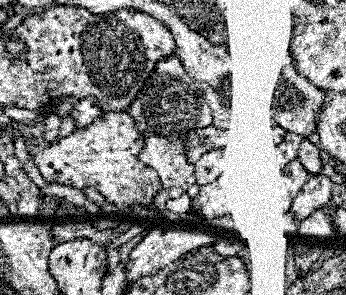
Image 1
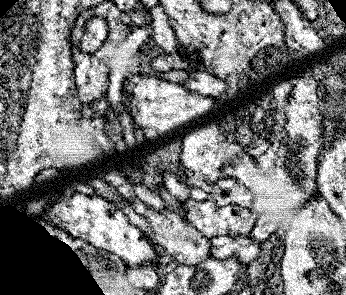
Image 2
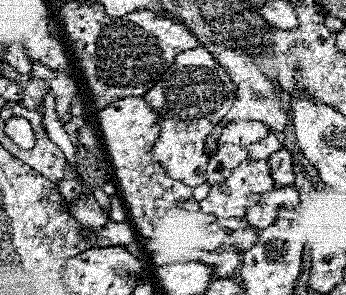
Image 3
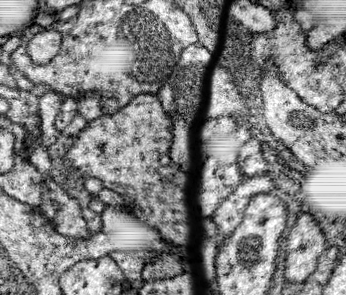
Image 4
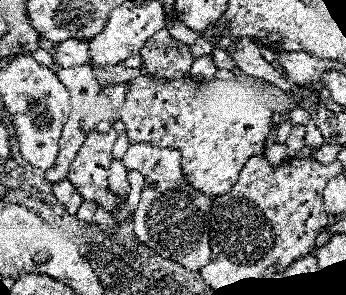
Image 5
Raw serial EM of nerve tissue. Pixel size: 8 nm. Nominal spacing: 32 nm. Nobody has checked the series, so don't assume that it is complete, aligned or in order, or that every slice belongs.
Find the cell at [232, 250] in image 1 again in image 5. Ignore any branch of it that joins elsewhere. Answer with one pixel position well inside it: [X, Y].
[72, 53]

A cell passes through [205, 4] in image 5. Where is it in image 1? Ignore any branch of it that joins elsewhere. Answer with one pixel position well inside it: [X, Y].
[79, 272]

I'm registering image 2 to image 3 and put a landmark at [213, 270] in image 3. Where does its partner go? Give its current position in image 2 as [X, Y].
[148, 255]

